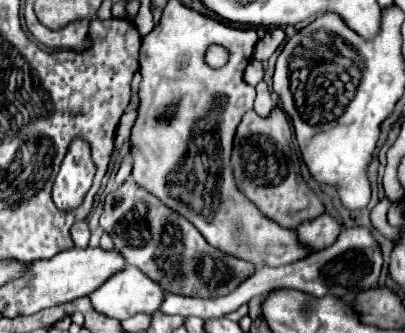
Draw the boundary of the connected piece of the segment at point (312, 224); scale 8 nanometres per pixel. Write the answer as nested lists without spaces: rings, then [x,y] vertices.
[[[322,214],[314,220],[308,220],[306,224],[300,224],[296,232],[298,232],[298,238],[302,240],[302,244],[306,244],[314,250],[322,250],[322,248],[334,244],[334,240],[342,232],[342,226],[330,214]]]

